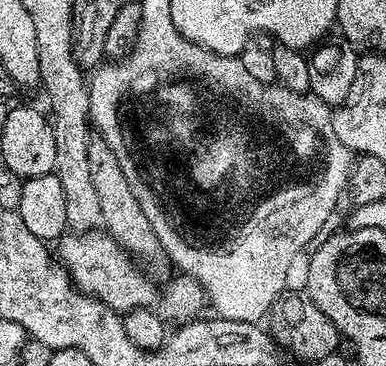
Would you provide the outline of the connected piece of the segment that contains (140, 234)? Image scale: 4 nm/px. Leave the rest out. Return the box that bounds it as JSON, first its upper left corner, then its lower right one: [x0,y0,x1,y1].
[87,136,163,259]

